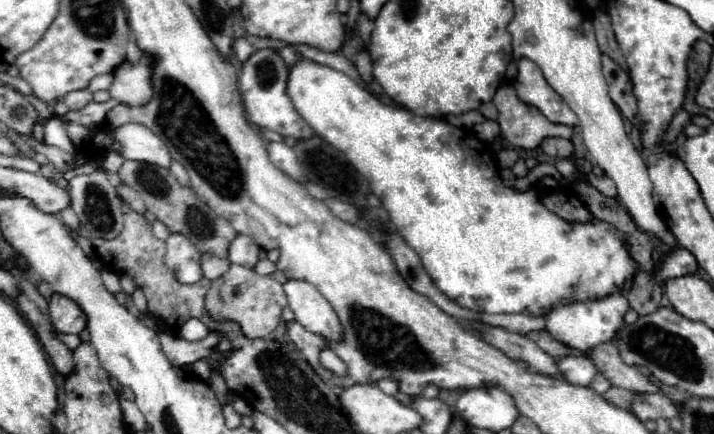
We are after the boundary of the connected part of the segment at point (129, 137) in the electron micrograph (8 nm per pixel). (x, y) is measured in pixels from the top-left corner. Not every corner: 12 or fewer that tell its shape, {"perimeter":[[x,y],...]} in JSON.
{"perimeter":[[140,123],[92,129],[96,149],[170,167],[164,141]]}

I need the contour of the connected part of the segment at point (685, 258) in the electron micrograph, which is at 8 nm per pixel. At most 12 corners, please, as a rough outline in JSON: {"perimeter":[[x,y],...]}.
{"perimeter":[[676,247],[662,261],[660,281],[696,275],[696,257]]}

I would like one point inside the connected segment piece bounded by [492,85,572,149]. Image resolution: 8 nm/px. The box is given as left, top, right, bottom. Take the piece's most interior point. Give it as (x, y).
(520, 125)

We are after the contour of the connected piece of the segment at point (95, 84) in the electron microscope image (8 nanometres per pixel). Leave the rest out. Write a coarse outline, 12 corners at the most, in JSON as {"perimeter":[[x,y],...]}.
{"perimeter":[[114,73],[98,75],[90,83],[90,91],[110,89]]}

